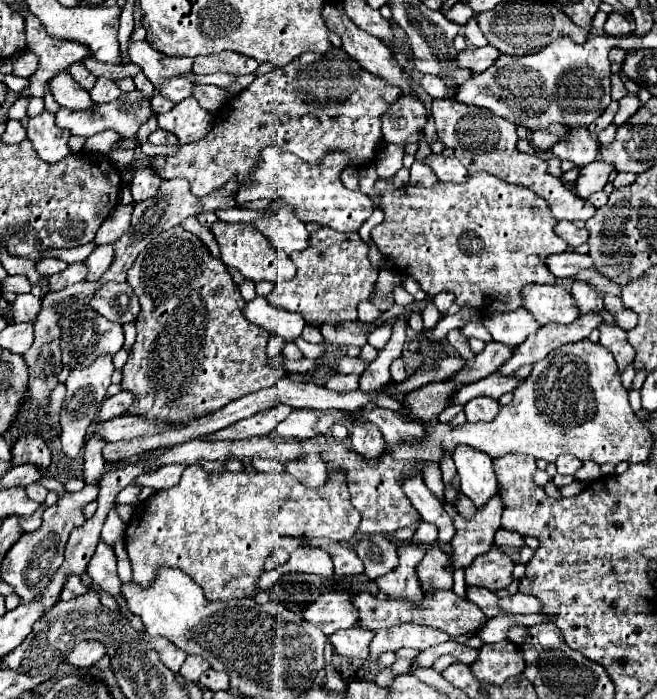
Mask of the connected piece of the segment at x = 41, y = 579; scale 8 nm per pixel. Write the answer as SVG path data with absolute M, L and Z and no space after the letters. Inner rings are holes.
M85 484L83 490L61 496L53 506L49 506L43 512L41 528L37 528L35 532L23 534L13 544L13 548L5 554L5 560L1 564L1 572L3 572L1 580L13 586L15 594L21 598L21 604L27 604L27 600L35 600L35 596L43 592L43 588L47 588L47 580L51 580L51 576L61 568L67 538L73 528L85 522L83 508L89 502L97 500L97 494L99 494L99 484Z

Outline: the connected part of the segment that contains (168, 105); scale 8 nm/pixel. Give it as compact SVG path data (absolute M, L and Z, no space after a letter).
M155 94L155 96L151 98L151 106L153 106L155 112L169 112L169 110L175 106L175 102L171 102L169 98L165 98L165 96L161 96L161 94Z

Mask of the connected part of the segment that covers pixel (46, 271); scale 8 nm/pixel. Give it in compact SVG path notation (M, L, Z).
M41 258L41 260L37 262L37 270L39 270L43 276L53 276L53 274L65 270L65 268L67 268L67 264L65 264L63 260L59 260L59 258Z

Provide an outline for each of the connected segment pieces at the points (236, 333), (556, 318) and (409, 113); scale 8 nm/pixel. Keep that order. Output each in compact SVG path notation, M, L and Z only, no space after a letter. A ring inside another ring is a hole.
M169 228L155 236L137 256L133 268L127 270L127 282L133 286L141 302L141 312L135 320L137 342L133 344L129 360L123 366L121 380L121 388L137 396L127 414L141 414L183 424L211 414L249 392L271 388L285 376L283 368L267 366L265 348L269 332L263 332L263 328L257 328L243 318L241 308L245 300L241 298L239 288L225 264L215 260L207 246L185 228Z
M529 284L523 288L523 306L535 316L535 320L545 326L549 322L571 324L581 316L579 306L573 296L561 286L539 286Z
M399 96L391 108L387 108L381 124L383 124L383 138L387 142L407 144L417 142L419 130L425 126L425 106L417 96Z

